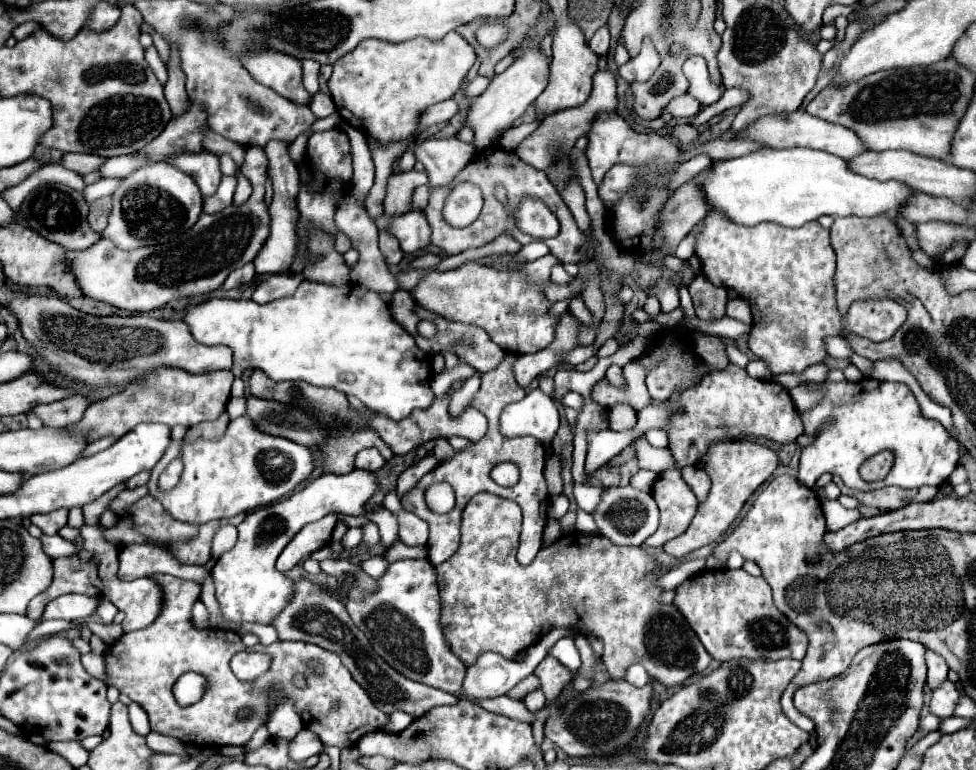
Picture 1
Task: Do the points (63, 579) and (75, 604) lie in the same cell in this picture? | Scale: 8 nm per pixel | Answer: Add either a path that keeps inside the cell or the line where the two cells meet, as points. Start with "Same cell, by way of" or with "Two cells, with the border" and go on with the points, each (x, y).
Two cells, with the border (39, 620), (46, 605), (62, 595), (79, 593), (91, 597), (100, 597)

